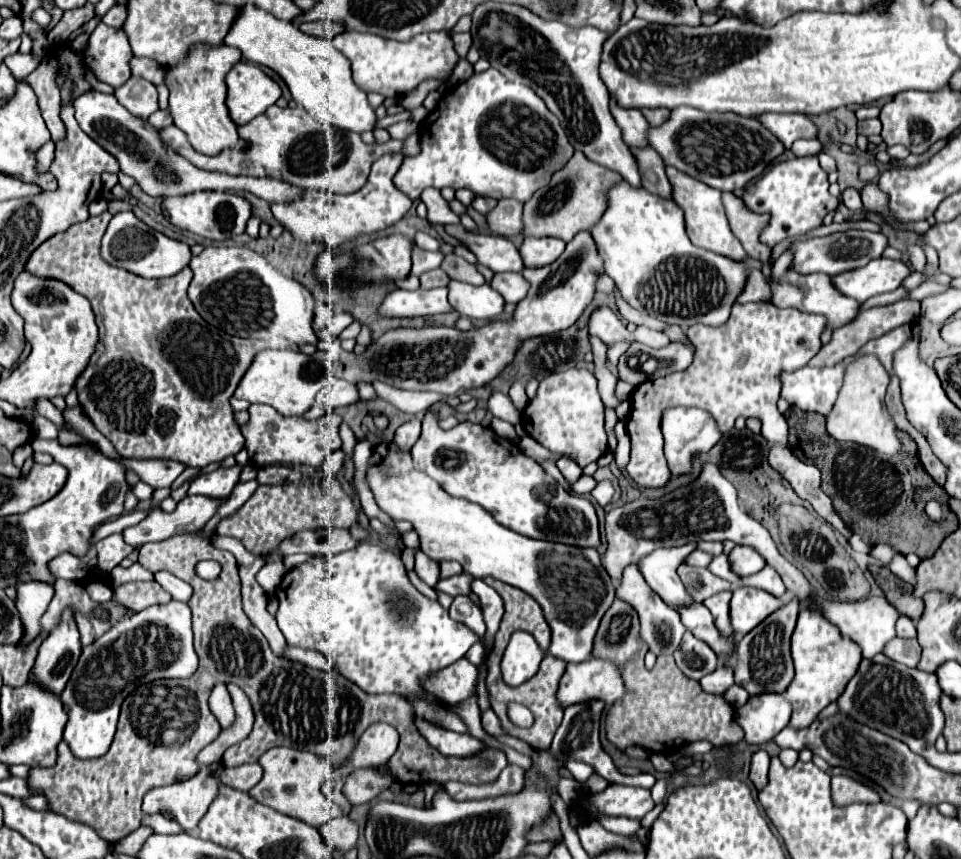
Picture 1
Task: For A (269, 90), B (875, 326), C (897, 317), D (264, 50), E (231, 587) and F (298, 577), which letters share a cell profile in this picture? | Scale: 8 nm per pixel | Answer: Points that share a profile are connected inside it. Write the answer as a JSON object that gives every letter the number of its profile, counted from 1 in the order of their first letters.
{"A":1,"B":2,"C":2,"D":3,"E":4,"F":5}

